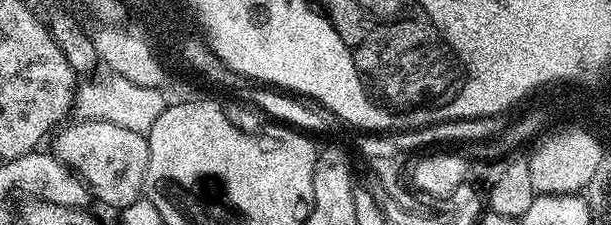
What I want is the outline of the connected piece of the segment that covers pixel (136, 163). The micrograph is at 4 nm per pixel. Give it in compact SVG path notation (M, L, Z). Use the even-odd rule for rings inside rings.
M100 118L76 120L57 138L54 154L69 169L83 176L95 191L95 197L108 206L129 208L145 197L150 148L147 137L139 129L103 122Z

